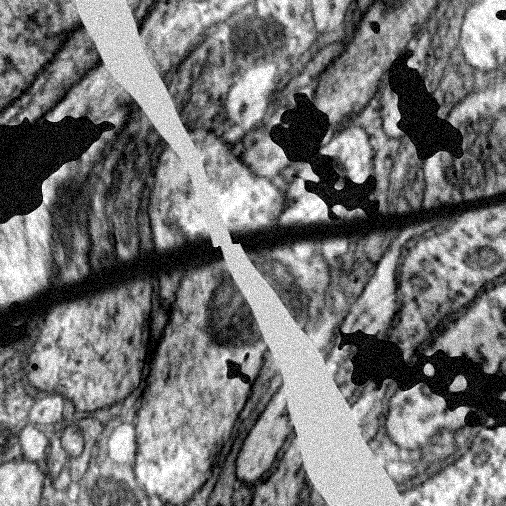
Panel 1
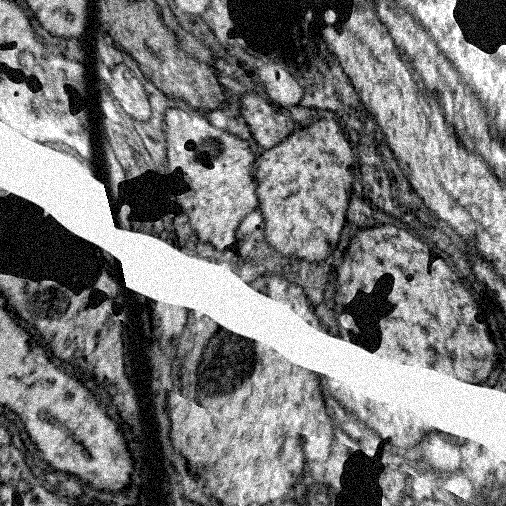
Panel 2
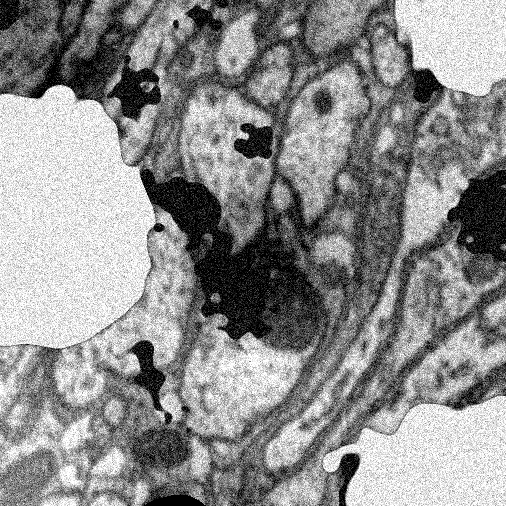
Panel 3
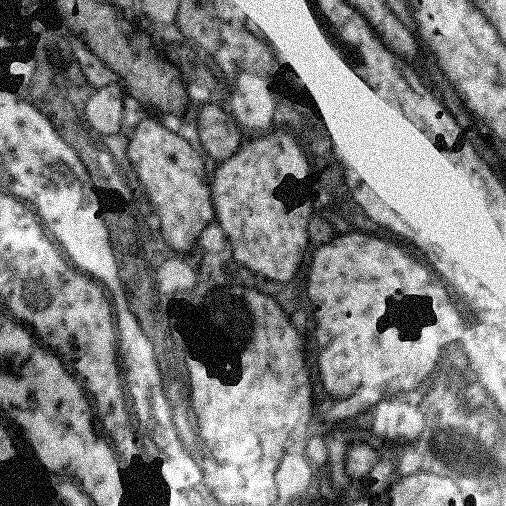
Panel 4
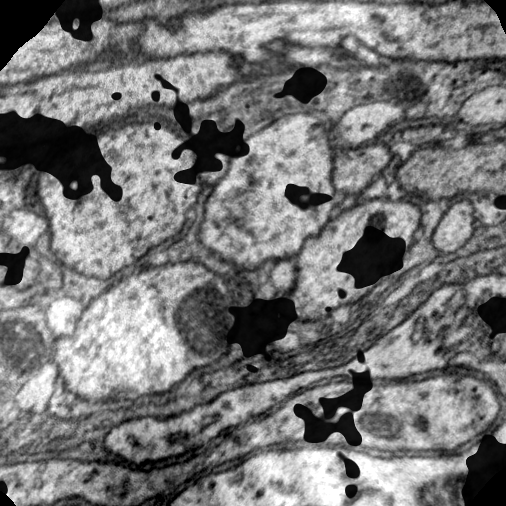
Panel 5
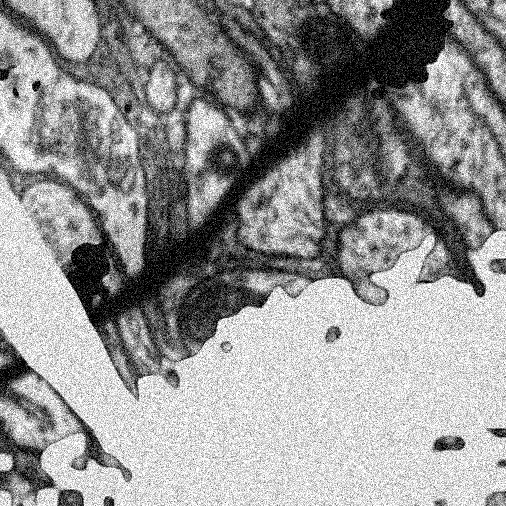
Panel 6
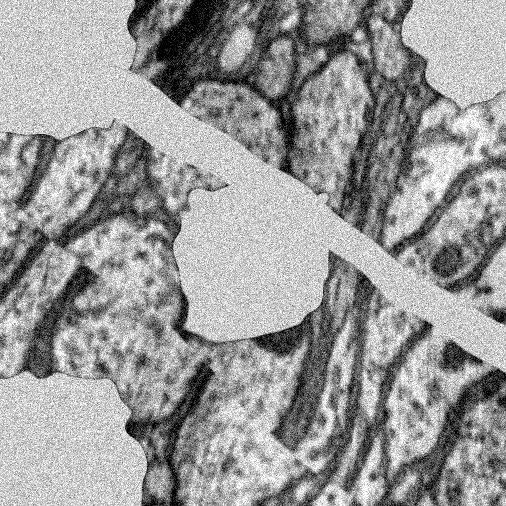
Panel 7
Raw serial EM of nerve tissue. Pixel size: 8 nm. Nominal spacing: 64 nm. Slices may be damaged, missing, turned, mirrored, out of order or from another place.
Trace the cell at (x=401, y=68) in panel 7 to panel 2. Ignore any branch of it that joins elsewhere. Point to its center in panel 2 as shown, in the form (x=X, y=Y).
(x=128, y=94)

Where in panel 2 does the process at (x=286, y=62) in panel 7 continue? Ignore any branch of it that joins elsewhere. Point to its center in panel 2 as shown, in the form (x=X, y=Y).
(x=269, y=122)

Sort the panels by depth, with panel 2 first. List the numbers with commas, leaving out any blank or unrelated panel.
2, 6, 1, 5, 3, 4, 7

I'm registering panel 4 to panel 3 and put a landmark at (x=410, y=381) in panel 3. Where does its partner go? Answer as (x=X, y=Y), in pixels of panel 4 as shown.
(x=86, y=411)

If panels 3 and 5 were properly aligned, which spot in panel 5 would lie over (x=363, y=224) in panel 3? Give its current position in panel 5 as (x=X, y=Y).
(x=327, y=344)

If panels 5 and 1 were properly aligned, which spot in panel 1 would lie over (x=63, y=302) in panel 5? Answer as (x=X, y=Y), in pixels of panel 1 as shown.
(x=119, y=435)

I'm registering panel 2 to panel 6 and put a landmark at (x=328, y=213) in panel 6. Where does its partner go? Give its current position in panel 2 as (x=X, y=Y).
(x=348, y=210)

